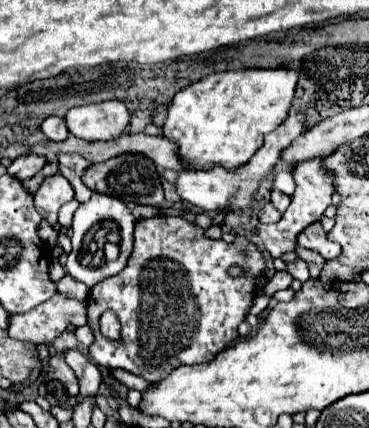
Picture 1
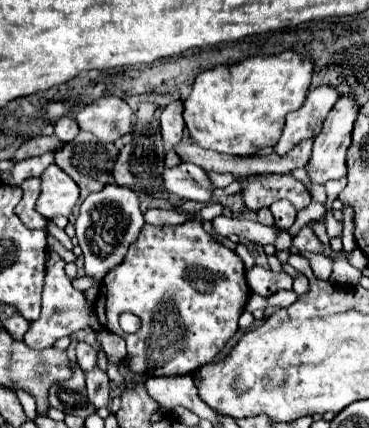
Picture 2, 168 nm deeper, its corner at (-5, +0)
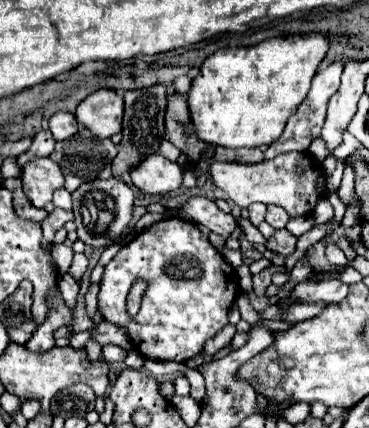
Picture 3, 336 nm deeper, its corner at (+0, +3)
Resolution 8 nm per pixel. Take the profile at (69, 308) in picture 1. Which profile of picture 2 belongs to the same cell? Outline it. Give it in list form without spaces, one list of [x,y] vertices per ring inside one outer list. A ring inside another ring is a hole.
[[[49,253],[47,259],[47,275],[45,277],[53,277],[45,281],[45,289],[43,289],[43,309],[41,309],[41,317],[37,321],[31,321],[29,331],[23,337],[23,343],[31,349],[47,349],[53,347],[53,343],[65,335],[73,335],[85,327],[89,327],[89,317],[91,317],[91,307],[85,299],[85,295],[81,291],[77,291],[71,285],[71,279],[65,275],[63,271],[65,261],[57,255],[57,253]]]

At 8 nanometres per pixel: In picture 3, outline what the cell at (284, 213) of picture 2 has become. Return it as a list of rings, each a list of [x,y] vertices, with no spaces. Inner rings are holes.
[[[268,206],[266,222],[268,222],[274,230],[284,228],[284,226],[286,226],[286,222],[288,222],[288,218],[290,218],[290,216],[284,212],[284,208],[280,208],[280,206]]]

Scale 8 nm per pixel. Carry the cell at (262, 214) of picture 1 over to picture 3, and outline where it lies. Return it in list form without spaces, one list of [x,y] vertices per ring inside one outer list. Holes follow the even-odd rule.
[[[252,204],[248,208],[248,218],[254,226],[258,226],[262,220],[264,220],[264,214],[266,214],[266,206],[264,204]]]

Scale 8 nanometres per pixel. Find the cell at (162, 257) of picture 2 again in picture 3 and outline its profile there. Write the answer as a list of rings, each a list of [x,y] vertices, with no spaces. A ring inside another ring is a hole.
[[[168,216],[150,228],[142,230],[130,244],[122,246],[118,254],[106,266],[106,272],[100,282],[98,306],[104,314],[104,320],[124,326],[130,334],[134,348],[150,360],[176,360],[186,362],[202,352],[206,340],[214,338],[226,324],[228,324],[228,308],[238,296],[238,276],[236,270],[222,258],[222,254],[210,244],[206,234],[192,222]],[[144,278],[148,280],[148,290],[142,298],[140,312],[130,318],[126,312],[126,296],[134,280]]]

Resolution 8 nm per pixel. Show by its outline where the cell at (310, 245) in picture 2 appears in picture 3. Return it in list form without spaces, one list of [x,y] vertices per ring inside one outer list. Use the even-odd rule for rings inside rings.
[[[276,230],[268,240],[266,240],[266,248],[280,252],[282,256],[288,256],[294,252],[296,248],[296,236],[292,236],[288,230]]]

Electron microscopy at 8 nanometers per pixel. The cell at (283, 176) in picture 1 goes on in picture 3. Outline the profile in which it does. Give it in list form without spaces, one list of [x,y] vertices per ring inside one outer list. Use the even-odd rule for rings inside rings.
[[[286,152],[272,160],[262,160],[256,164],[242,164],[242,162],[214,162],[212,168],[212,182],[222,188],[228,198],[238,204],[240,208],[248,208],[254,202],[262,204],[276,204],[282,206],[290,218],[296,216],[310,216],[320,200],[320,192],[316,190],[318,178],[324,176],[322,166],[312,160],[308,152]]]

